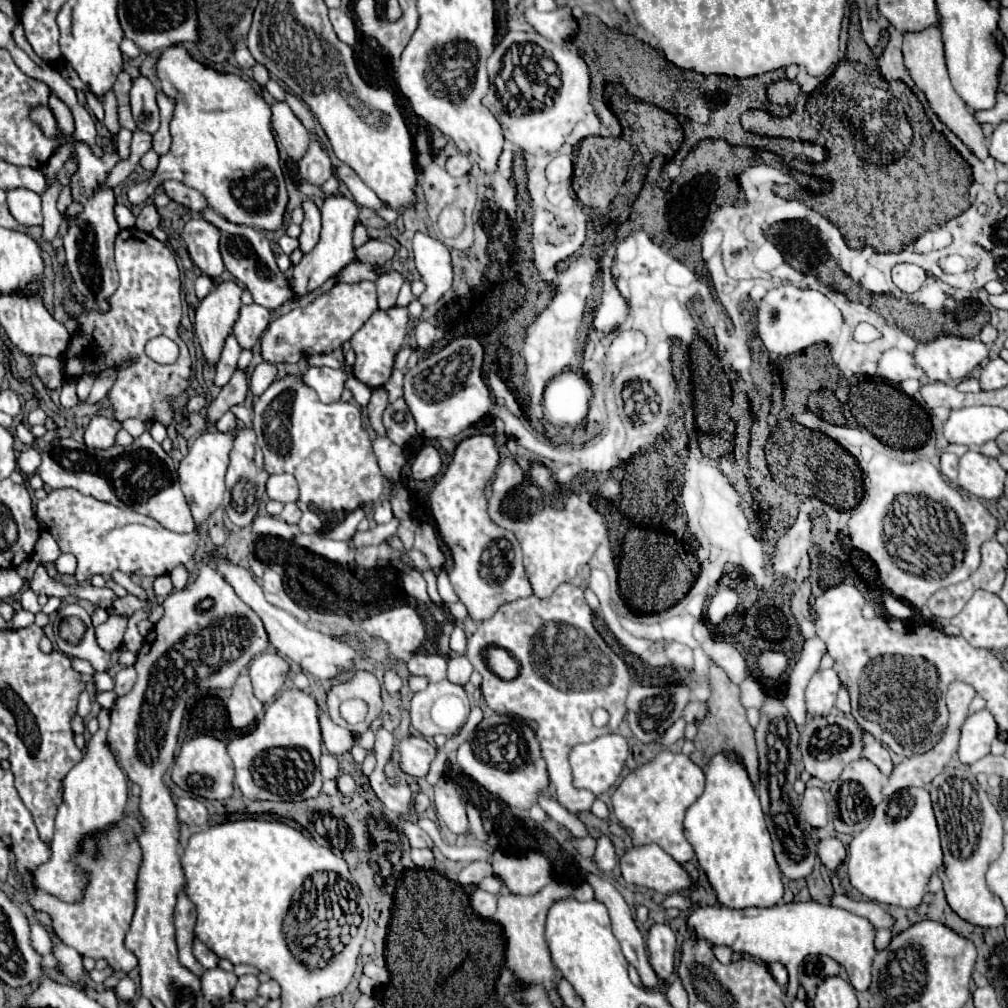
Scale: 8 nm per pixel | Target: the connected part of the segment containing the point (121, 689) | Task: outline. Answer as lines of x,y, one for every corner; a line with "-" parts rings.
123,667
123,669
115,675
115,693
117,693
119,697
123,697
125,693
129,693
129,691
133,689
135,681
137,681
135,669
133,669
133,667

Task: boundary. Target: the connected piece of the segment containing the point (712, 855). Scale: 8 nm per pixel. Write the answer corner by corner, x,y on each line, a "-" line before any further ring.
721,751
711,757
709,765
705,767
705,775
707,783
703,795
685,813
685,835
687,841
693,845
697,861
707,873
707,879
713,885
719,903
731,909
777,905
779,899
783,897
781,871
777,869
777,861
773,857
773,841
765,825
765,815
759,797
741,759
737,757
735,751

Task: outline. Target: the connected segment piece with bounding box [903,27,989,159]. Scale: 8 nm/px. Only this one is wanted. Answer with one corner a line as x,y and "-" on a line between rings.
929,27
921,33
905,33
905,41
903,41
903,57
905,57
905,67
909,69
911,77
915,79
917,87
927,95
931,109
939,115
939,119
953,131
957,133
957,137
979,157
985,159
987,153
987,143
981,131
981,125
973,119
971,111
967,109
967,105
961,101
961,97
957,95
957,91
953,89
951,81
949,81
949,73
947,73
947,65
945,65
945,55
943,55
943,41
941,41
941,31
939,27

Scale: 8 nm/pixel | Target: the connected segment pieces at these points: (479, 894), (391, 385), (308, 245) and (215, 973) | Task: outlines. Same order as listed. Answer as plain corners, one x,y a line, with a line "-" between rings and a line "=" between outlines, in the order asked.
477,889
473,895
471,895
471,905
473,905
473,911
481,917
491,917
495,913
495,907
497,907
497,897
487,893
487,891
481,891
=
393,369
391,373
391,379
385,383
385,389
389,391
389,399
397,399
403,395
403,371
401,369
=
311,199
303,201
303,211
305,211
305,219
301,223
301,235
299,235
299,243
301,243
301,251
307,253
315,247
315,243
319,241
319,229
321,229
321,215
317,205
=
207,969
201,977
201,989
207,1001
217,1001
225,999
231,995
233,987
237,983
237,975
223,971
223,969

